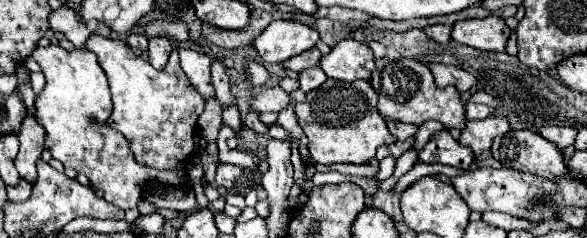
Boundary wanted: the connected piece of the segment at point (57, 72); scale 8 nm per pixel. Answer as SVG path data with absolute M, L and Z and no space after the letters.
M50 44L46 48L36 48L32 58L40 64L48 80L46 88L36 98L34 114L46 130L46 148L56 160L84 174L94 188L104 192L104 198L110 204L122 210L138 208L148 184L188 186L186 168L178 168L178 172L174 172L174 168L162 172L156 168L146 168L134 160L130 142L120 132L106 128L106 116L112 112L110 88L106 74L90 50L66 52L64 48Z

